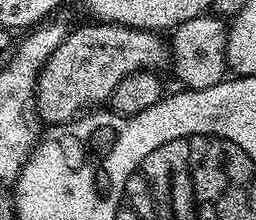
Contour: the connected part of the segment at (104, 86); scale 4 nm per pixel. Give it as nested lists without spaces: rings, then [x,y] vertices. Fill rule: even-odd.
[[[89,21],[86,27],[77,27],[74,31],[72,28],[59,45],[59,49],[55,49],[51,57],[47,57],[47,65],[43,65],[41,76],[37,78],[37,114],[40,115],[42,124],[70,123],[78,115],[108,104],[116,86],[129,75],[137,71],[156,72],[164,63],[166,66],[171,59],[171,47],[166,40],[164,43],[161,39],[164,38],[156,31],[135,29],[122,23]]]

